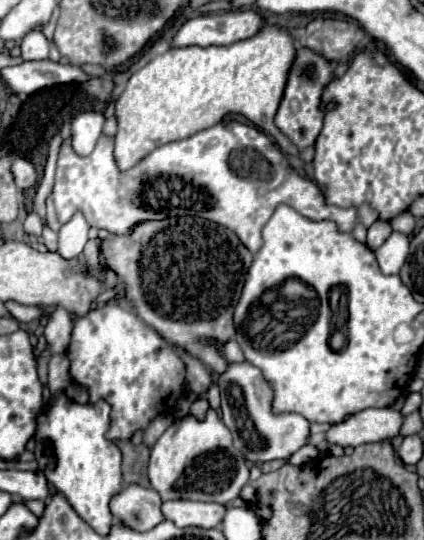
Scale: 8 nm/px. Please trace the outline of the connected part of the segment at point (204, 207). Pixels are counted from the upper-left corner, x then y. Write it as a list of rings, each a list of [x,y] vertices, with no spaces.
[[[223,120],[187,140],[169,142],[169,144],[153,150],[153,154],[145,156],[133,170],[129,170],[125,174],[121,174],[117,170],[117,164],[113,158],[113,138],[101,136],[93,154],[85,156],[85,158],[77,156],[71,150],[69,140],[65,140],[59,150],[55,188],[53,188],[51,198],[57,208],[57,216],[59,216],[61,224],[67,222],[77,210],[81,210],[83,216],[87,218],[89,226],[105,228],[111,234],[127,234],[131,230],[131,226],[135,226],[137,222],[145,222],[149,218],[167,218],[167,214],[169,216],[177,216],[177,214],[197,216],[197,212],[199,212],[201,218],[207,218],[211,222],[217,222],[217,224],[233,230],[239,236],[239,240],[253,254],[261,248],[261,242],[263,242],[261,228],[271,218],[277,204],[287,204],[311,220],[333,220],[333,222],[337,222],[337,228],[345,230],[345,232],[351,232],[357,222],[355,206],[351,206],[351,208],[329,206],[325,200],[323,188],[317,182],[309,180],[305,176],[299,176],[289,166],[289,162],[285,160],[283,152],[277,148],[277,144],[273,144],[265,132],[257,130],[253,124],[239,124],[235,120]]]

